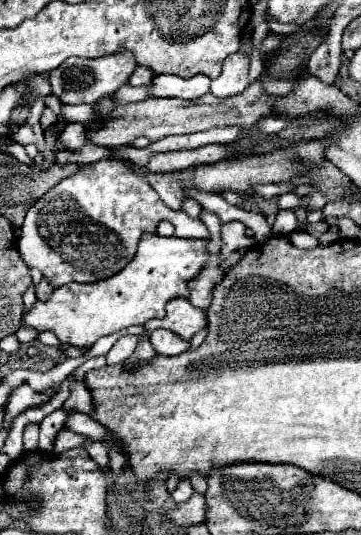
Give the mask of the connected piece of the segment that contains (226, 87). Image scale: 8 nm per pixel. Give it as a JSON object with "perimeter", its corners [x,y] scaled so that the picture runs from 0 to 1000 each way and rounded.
{"perimeter":[[[681,60],[670,67],[670,90],[654,101],[643,101],[643,108],[632,108],[620,116],[615,142],[587,150],[582,172],[593,179],[620,183],[620,179],[665,176],[687,161],[687,116],[693,116],[693,108],[676,101],[676,86],[681,86],[687,71],[693,71],[693,60]]]}

